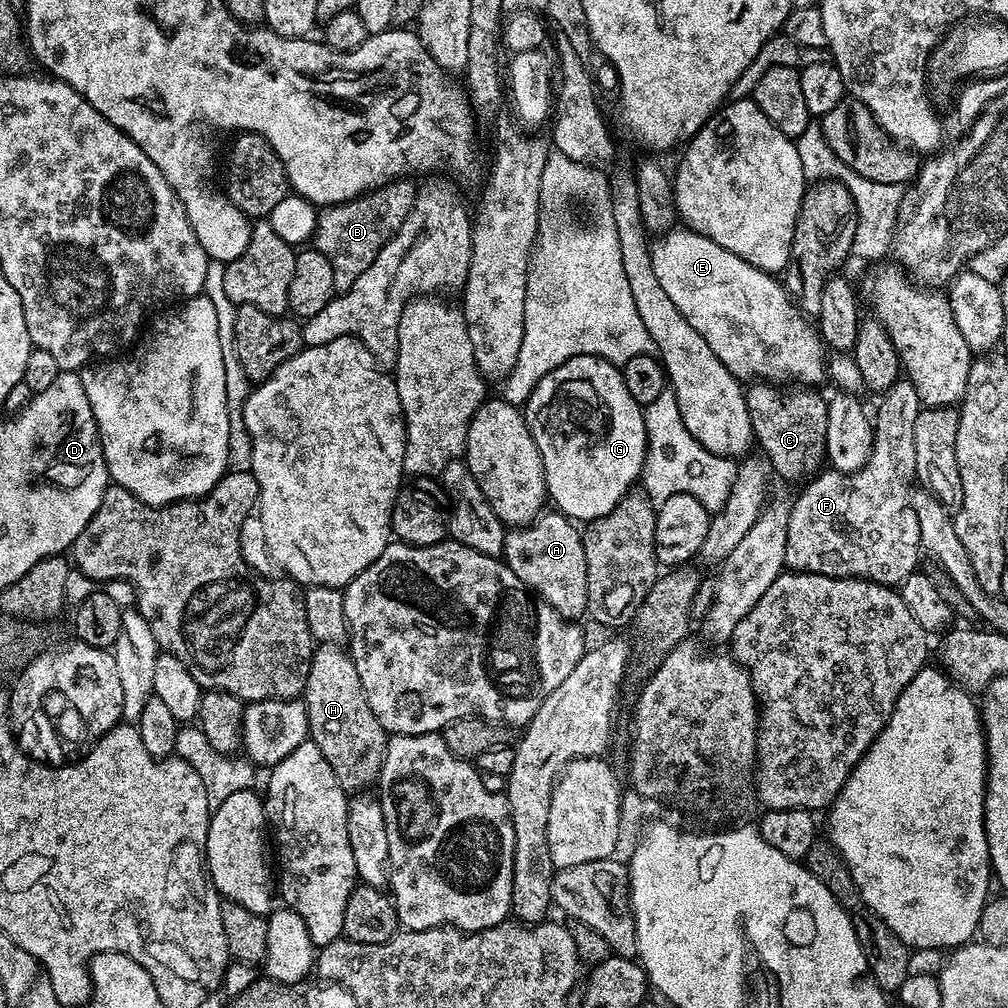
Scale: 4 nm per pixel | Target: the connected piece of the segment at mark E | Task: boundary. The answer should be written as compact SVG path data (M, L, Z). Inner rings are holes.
M673 230L651 241L650 253L658 286L682 310L682 318L706 338L710 350L718 354L718 362L741 382L771 382L777 386L820 386L826 380L826 345L820 339L817 325L803 314L789 295L785 285L773 273L763 272L750 262L730 254L718 242L691 230Z

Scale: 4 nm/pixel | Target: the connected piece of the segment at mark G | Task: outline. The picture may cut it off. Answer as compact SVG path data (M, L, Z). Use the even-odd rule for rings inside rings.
M575 356L569 361L563 362L554 370L550 370L545 377L533 388L528 401L523 405L524 421L534 438L534 446L538 446L538 454L542 458L542 470L546 478L546 490L548 491L548 500L551 501L559 511L563 512L569 520L573 522L591 522L610 514L614 506L627 492L631 492L634 485L641 479L644 470L644 459L648 453L648 435L644 425L644 408L634 398L630 398L630 390L626 390L623 371L617 365L604 360L600 356Z

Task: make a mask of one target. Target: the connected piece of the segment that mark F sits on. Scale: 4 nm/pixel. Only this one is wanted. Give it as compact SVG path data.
M898 378L892 385L889 386L887 392L883 393L879 397L880 405L876 408L876 416L874 412L874 427L872 430L872 453L870 454L870 458L866 462L866 466L862 466L862 470L858 470L857 472L838 472L835 470L827 470L828 472L821 471L819 474L813 475L811 479L807 481L808 484L804 489L801 490L797 496L794 496L792 500L792 510L790 512L790 522L786 528L786 558L784 559L785 565L793 572L809 572L810 574L822 574L823 576L853 576L854 578L858 578L859 580L873 580L875 584L886 584L889 586L898 586L902 581L908 577L908 575L914 571L917 571L918 565L916 564L920 560L920 556L922 557L922 549L920 545L920 536L919 536L919 526L918 526L918 518L914 514L914 510L912 509L912 492L910 489L913 487L911 484L914 484L916 480L916 459L914 458L914 422L918 422L918 414L921 410L921 402L920 395L918 394L918 390L914 390L914 386L907 380L907 378Z

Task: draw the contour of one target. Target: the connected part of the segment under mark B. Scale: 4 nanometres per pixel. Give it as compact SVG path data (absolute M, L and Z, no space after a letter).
M412 178L391 180L358 198L319 209L314 247L317 252L326 254L326 262L330 262L330 270L334 270L334 290L337 294L350 290L355 280L370 267L370 262L378 258L382 246L398 234L402 222L406 222L414 206L417 187L417 181Z

